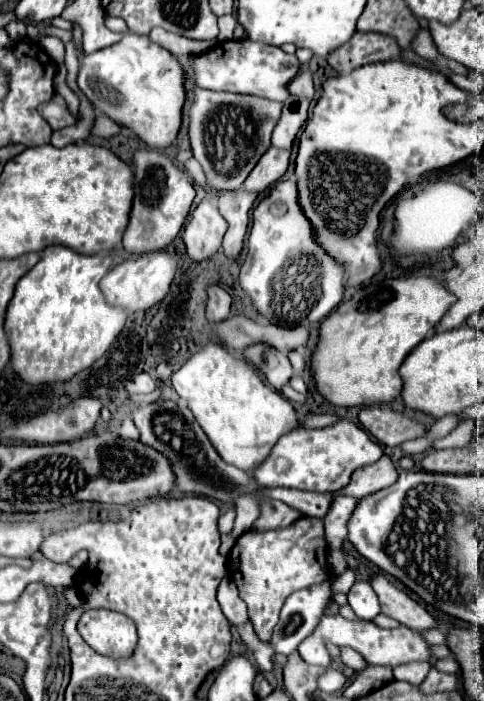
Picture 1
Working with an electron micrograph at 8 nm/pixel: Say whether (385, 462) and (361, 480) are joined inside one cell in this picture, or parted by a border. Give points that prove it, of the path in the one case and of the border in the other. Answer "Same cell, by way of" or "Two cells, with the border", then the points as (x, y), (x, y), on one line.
Same cell, by way of (376, 477)

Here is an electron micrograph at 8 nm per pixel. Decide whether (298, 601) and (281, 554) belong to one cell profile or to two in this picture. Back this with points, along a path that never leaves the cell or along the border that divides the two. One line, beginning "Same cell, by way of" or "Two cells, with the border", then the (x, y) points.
Two cells, with the border (269, 642), (273, 635), (273, 630), (278, 624), (280, 611), (285, 600), (297, 590), (302, 590), (303, 588), (308, 588), (328, 580), (331, 572)

